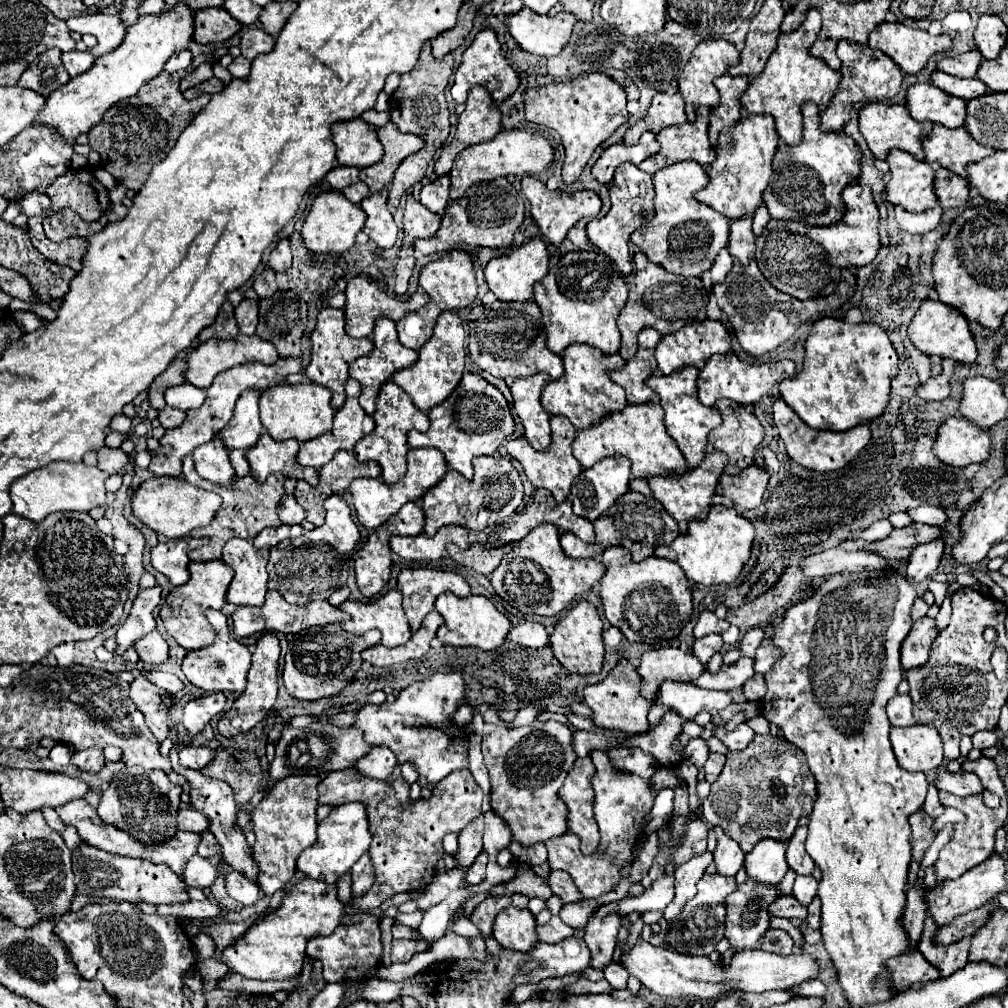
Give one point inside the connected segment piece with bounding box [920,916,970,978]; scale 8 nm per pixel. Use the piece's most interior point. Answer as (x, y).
(947, 960)

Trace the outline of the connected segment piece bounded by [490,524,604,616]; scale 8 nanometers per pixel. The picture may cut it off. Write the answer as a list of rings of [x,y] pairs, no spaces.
[[[540,524],[518,542],[518,548],[508,552],[500,566],[492,572],[490,584],[496,594],[528,616],[556,616],[568,608],[580,594],[588,592],[604,576],[604,564],[596,558],[572,560],[560,546],[558,528]]]

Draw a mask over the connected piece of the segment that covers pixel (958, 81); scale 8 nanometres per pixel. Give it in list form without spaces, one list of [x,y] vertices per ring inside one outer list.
[[[934,70],[930,74],[930,80],[936,88],[940,88],[940,90],[952,94],[952,96],[964,98],[964,100],[972,100],[972,98],[986,92],[984,82],[980,82],[978,78],[956,78],[956,76],[950,76],[946,72]]]

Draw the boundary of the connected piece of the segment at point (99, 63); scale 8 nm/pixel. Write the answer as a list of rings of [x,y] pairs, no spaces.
[[[182,4],[180,8],[172,8],[160,16],[140,16],[138,24],[128,28],[124,42],[116,50],[96,58],[94,66],[86,74],[70,78],[68,84],[60,86],[46,98],[46,106],[36,116],[34,124],[52,126],[68,144],[76,144],[80,134],[86,134],[90,128],[100,124],[104,112],[112,104],[136,96],[148,80],[158,76],[176,48],[188,48],[192,42],[192,20],[194,12],[188,12]]]

